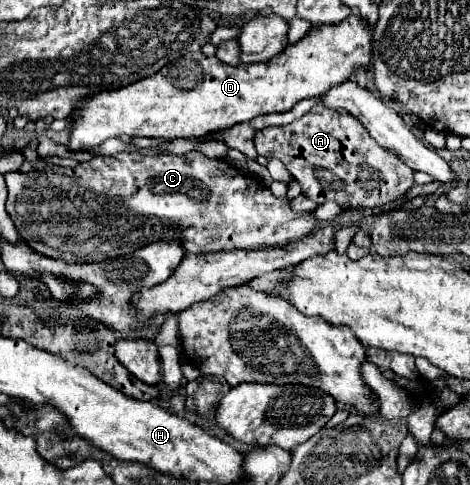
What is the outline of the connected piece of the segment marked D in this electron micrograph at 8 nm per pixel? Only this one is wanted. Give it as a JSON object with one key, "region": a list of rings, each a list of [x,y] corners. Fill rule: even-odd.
{"region":[[[350,16],[350,18],[344,18],[342,22],[338,24],[314,24],[314,28],[302,38],[298,40],[296,44],[288,44],[286,48],[274,58],[270,59],[270,62],[260,62],[260,64],[240,64],[240,66],[226,66],[224,62],[218,62],[214,56],[204,56],[204,54],[186,54],[182,56],[178,62],[170,64],[170,66],[164,66],[158,74],[150,76],[150,78],[144,78],[142,82],[134,82],[134,86],[124,86],[122,90],[106,90],[106,94],[94,94],[94,98],[90,98],[90,102],[82,102],[82,106],[76,108],[76,120],[72,124],[72,136],[70,136],[70,148],[72,150],[78,150],[82,146],[90,148],[90,146],[98,146],[102,144],[106,138],[118,138],[118,136],[144,136],[144,138],[164,138],[164,140],[174,140],[174,138],[200,138],[200,136],[206,136],[210,132],[218,132],[218,130],[226,130],[226,128],[232,128],[234,124],[240,124],[240,122],[248,122],[256,116],[262,116],[262,114],[276,114],[276,112],[288,112],[292,110],[300,100],[304,98],[314,98],[314,96],[322,96],[326,94],[330,88],[350,80],[350,76],[358,70],[358,68],[364,68],[368,70],[370,66],[370,56],[372,56],[372,26],[364,20],[364,18],[358,18],[358,16]]]}

